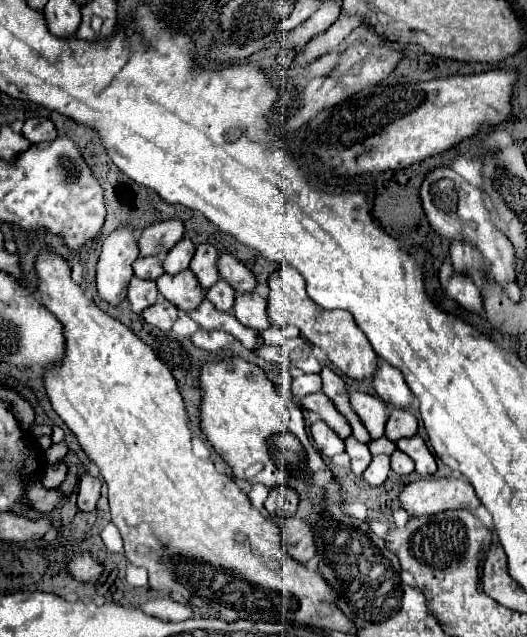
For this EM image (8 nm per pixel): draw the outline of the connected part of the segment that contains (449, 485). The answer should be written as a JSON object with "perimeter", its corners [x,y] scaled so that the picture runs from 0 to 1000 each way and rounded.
{"perimeter":[[[825,750],[772,760],[757,772],[761,797],[780,810],[818,810],[844,801],[901,801],[913,788],[882,750]]]}

